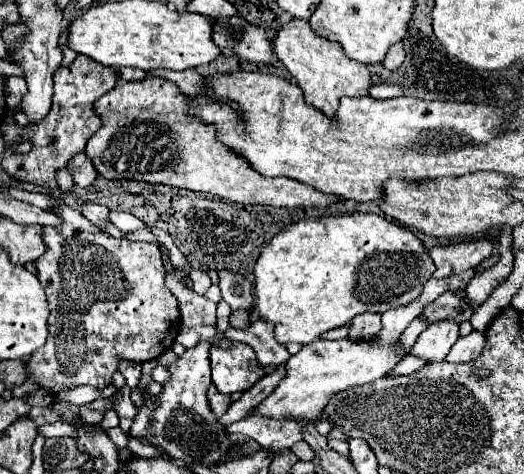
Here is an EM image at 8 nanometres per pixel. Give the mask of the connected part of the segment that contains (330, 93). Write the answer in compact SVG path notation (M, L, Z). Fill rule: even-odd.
M291 19L279 27L273 35L273 53L285 65L285 69L297 79L299 87L305 93L305 103L317 107L327 117L333 117L343 95L365 95L369 93L371 77L365 65L349 59L341 45L331 43L309 27L305 19Z

